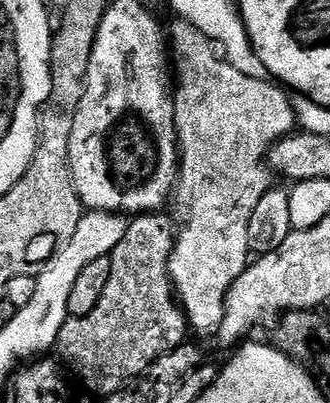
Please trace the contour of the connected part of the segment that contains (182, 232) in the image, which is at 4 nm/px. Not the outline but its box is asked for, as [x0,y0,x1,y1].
[169,19,297,334]

